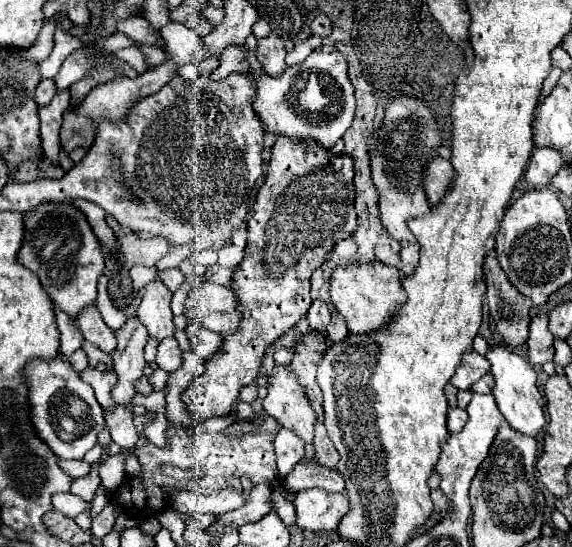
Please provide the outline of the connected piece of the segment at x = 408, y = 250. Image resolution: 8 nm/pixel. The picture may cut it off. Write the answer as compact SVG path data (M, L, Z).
M400 242L400 270L404 274L412 274L418 264L418 250L420 246L416 242Z

